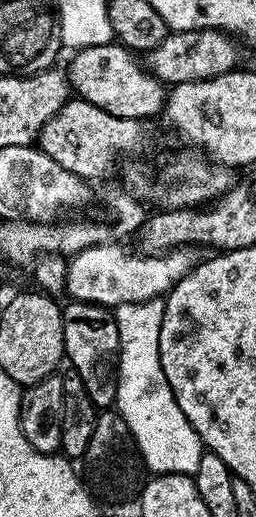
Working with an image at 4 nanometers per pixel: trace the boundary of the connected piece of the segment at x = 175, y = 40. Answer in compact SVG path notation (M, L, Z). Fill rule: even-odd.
M181 29L169 32L158 47L149 50L146 54L146 67L168 87L205 81L233 72L239 66L236 65L240 61L239 47L229 34L219 29Z

